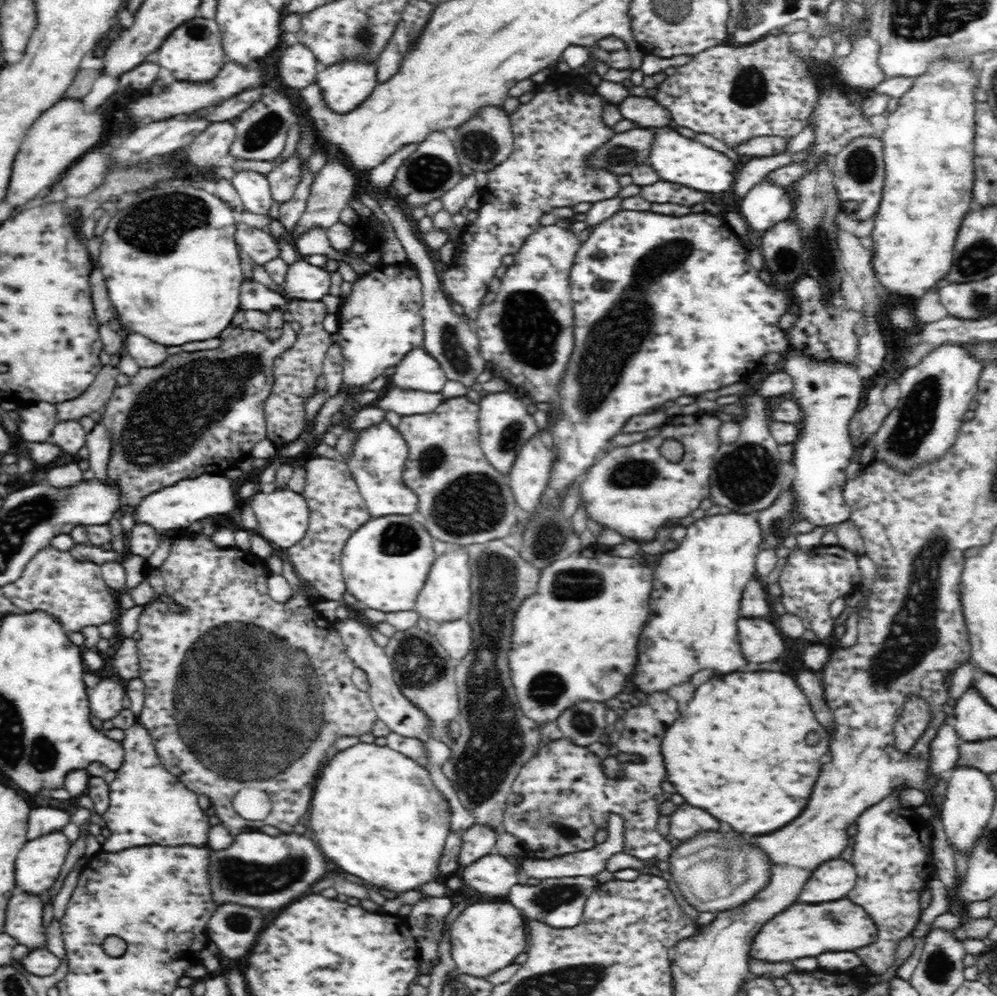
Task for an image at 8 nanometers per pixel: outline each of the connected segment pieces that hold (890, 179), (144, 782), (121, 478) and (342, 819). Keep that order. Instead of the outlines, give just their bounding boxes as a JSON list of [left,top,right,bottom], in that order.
[[871,62,978,300],[101,678,211,853],[100,322,297,508],[307,743,451,892]]

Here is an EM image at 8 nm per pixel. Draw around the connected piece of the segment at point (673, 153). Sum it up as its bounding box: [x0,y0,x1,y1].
[648,126,739,192]

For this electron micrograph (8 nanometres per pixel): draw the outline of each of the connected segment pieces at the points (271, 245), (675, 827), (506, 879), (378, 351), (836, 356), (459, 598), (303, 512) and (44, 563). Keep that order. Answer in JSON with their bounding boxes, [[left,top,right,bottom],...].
[[234,222,279,266],[669,804,720,841],[460,852,518,900],[334,266,422,462],[788,278,863,361],[414,546,470,624],[248,488,310,549],[1,545,118,632]]

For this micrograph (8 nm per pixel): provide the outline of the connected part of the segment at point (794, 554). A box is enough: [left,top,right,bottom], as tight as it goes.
[777,544,860,644]

